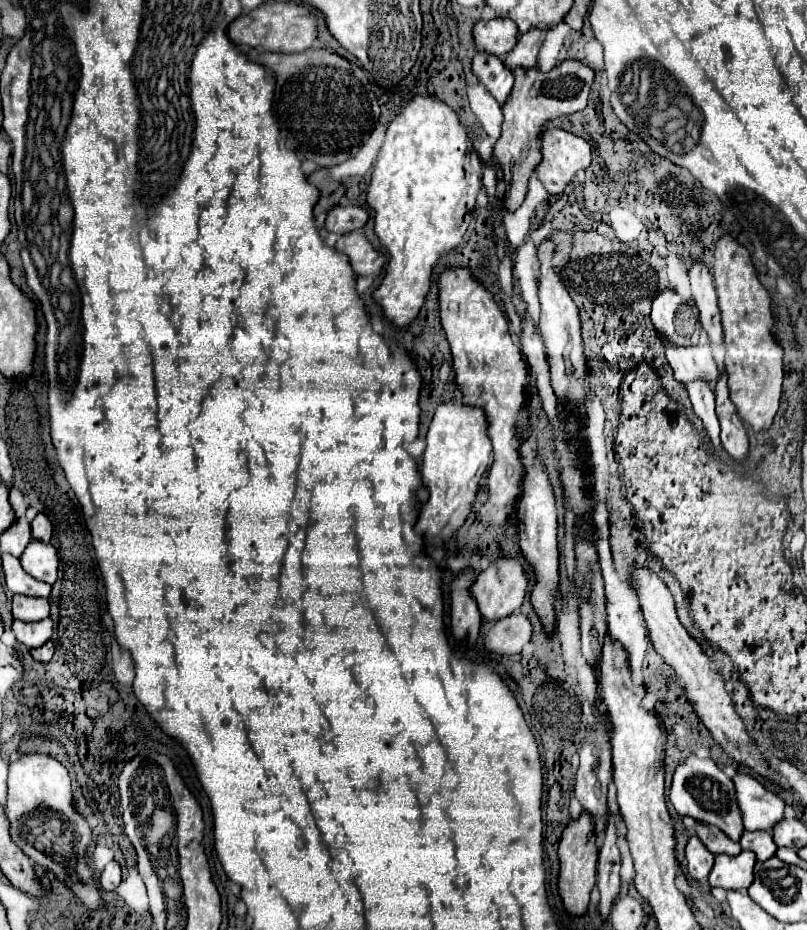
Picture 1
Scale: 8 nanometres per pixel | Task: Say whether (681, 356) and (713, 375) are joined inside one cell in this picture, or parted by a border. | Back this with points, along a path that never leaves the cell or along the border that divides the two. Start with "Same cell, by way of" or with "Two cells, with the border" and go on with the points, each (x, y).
Same cell, by way of (695, 369)

